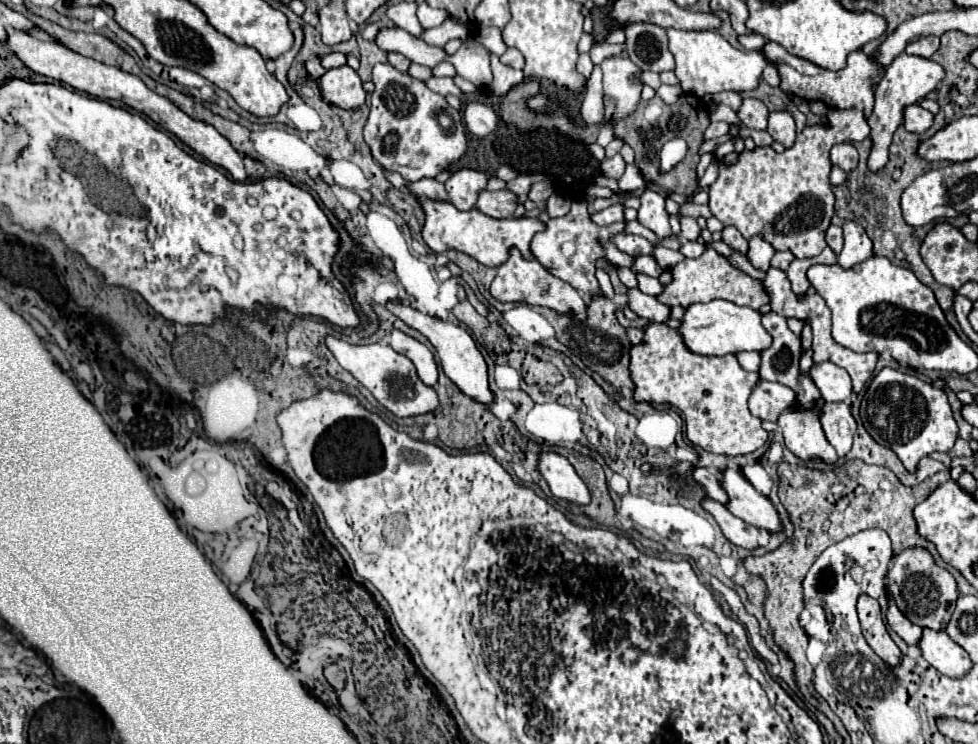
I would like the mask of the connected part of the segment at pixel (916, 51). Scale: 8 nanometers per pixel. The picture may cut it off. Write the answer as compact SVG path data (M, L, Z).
M927 35L927 39L917 39L915 43L909 43L905 47L905 53L929 59L937 49L939 49L939 37L937 35Z

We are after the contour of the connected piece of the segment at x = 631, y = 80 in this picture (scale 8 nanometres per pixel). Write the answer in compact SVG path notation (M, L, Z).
M607 57L601 63L603 69L603 91L605 95L613 97L617 101L613 119L627 117L629 113L635 111L637 101L641 99L641 87L643 83L639 81L641 69L623 57Z

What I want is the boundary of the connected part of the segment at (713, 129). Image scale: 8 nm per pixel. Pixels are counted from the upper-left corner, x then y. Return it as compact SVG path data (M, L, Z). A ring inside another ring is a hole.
M711 123L707 129L705 129L705 141L711 141L711 139L717 139L717 137L723 137L729 133L729 125L727 123Z

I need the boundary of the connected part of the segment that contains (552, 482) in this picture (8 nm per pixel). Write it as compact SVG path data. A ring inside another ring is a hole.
M553 451L541 453L539 469L541 469L541 475L545 477L545 481L549 483L551 493L557 499L563 499L563 501L569 501L575 505L589 505L591 493L589 493L587 485L579 479L575 469L563 455L557 455Z

